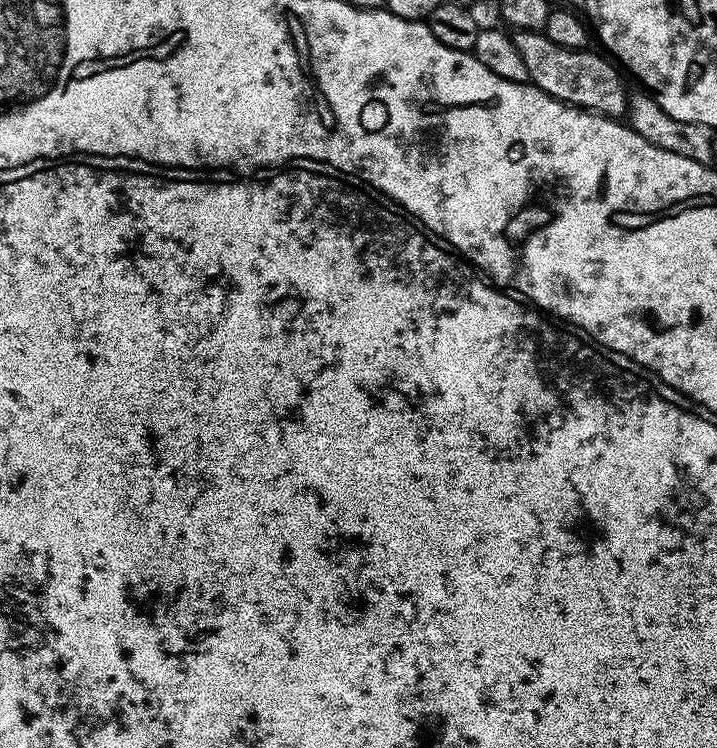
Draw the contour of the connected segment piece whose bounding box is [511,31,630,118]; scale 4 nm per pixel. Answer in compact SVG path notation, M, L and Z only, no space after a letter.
M543 31L511 33L522 62L526 62L526 74L529 81L541 88L546 94L563 104L574 108L585 108L588 112L597 112L599 116L620 118L630 107L630 92L624 89L625 77L612 65L607 56L596 50L582 48L563 48L558 42L550 42Z

